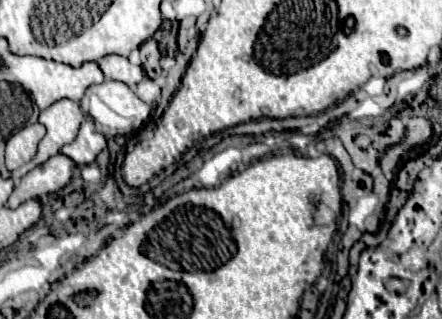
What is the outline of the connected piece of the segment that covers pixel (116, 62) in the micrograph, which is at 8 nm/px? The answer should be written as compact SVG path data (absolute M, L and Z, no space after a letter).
M106 55L98 61L98 67L102 69L104 77L106 79L114 79L114 81L122 81L126 83L128 87L136 87L142 77L144 77L144 71L142 67L138 65L132 65L126 57L120 57L120 55Z

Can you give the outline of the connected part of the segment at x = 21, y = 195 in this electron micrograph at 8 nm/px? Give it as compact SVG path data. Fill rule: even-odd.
M54 155L46 165L40 165L38 169L32 169L26 173L20 181L20 185L12 191L8 199L8 207L16 209L28 199L40 199L44 195L60 191L72 177L74 163L66 155Z

